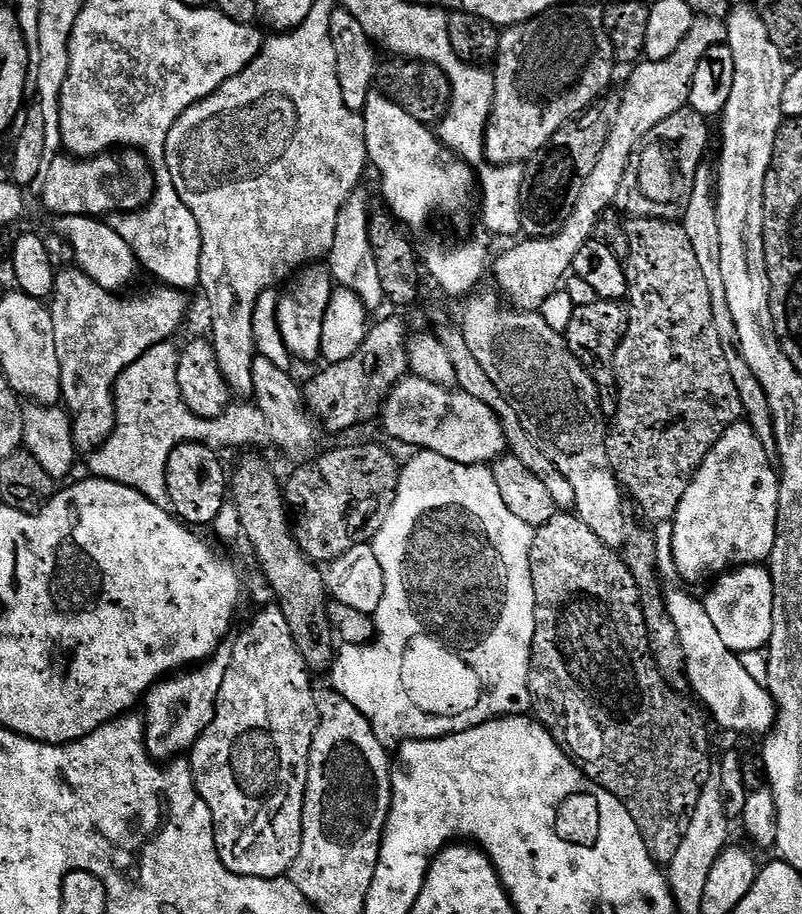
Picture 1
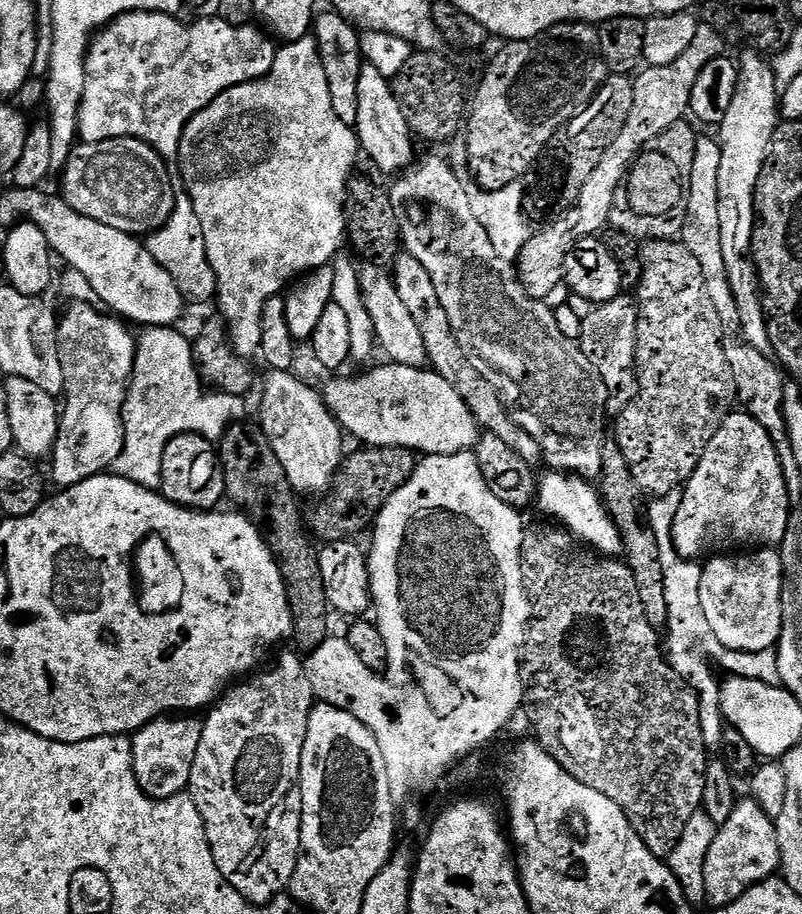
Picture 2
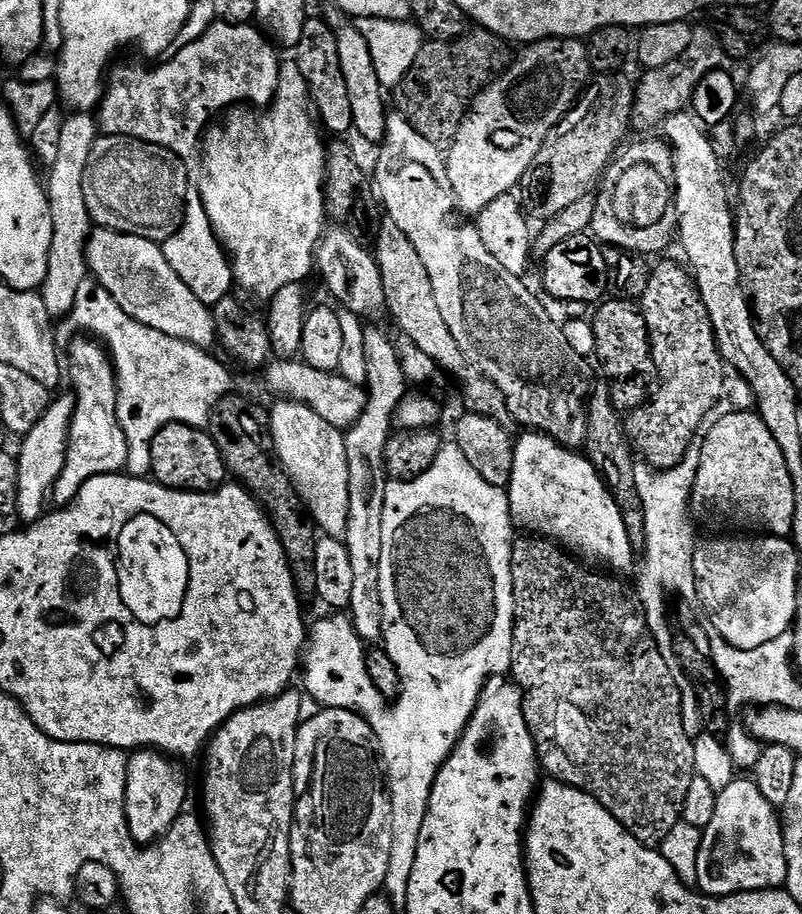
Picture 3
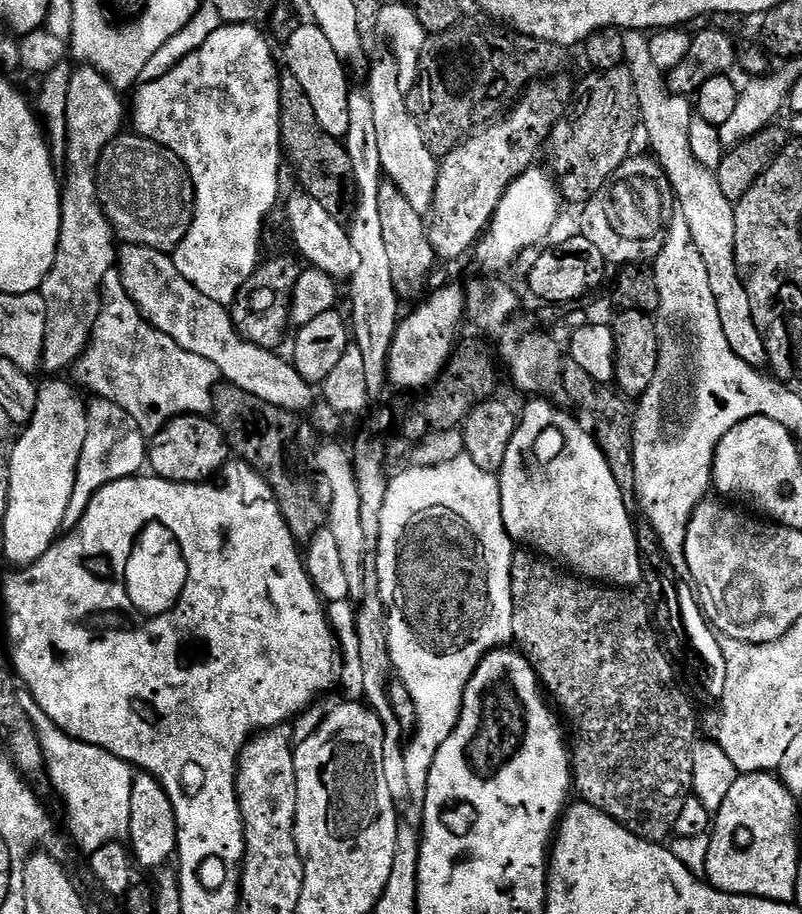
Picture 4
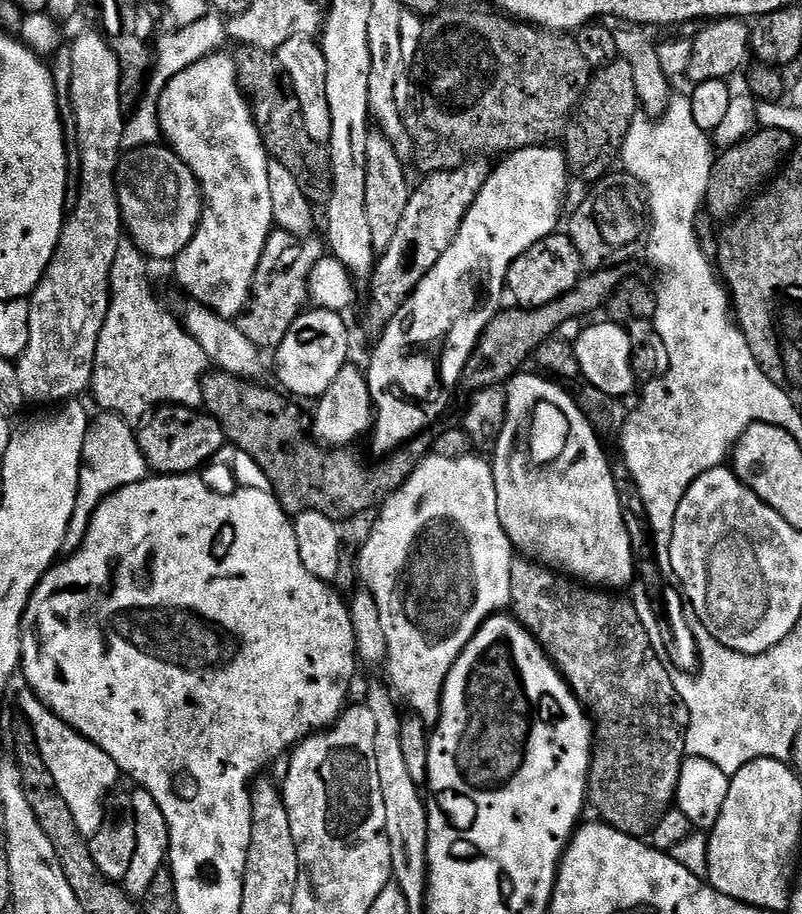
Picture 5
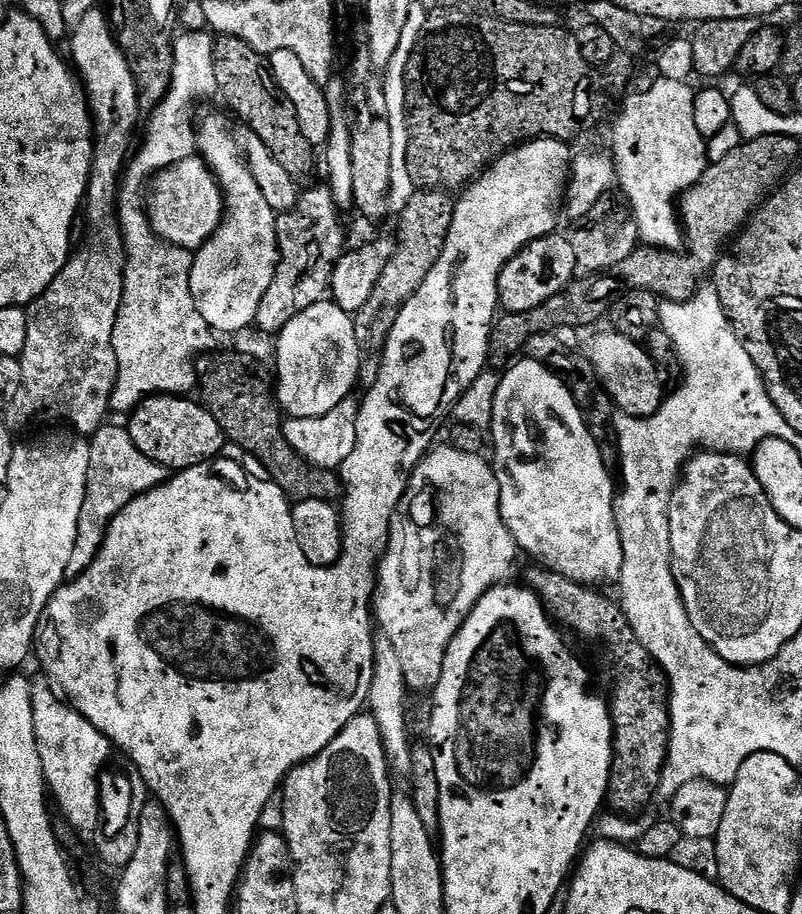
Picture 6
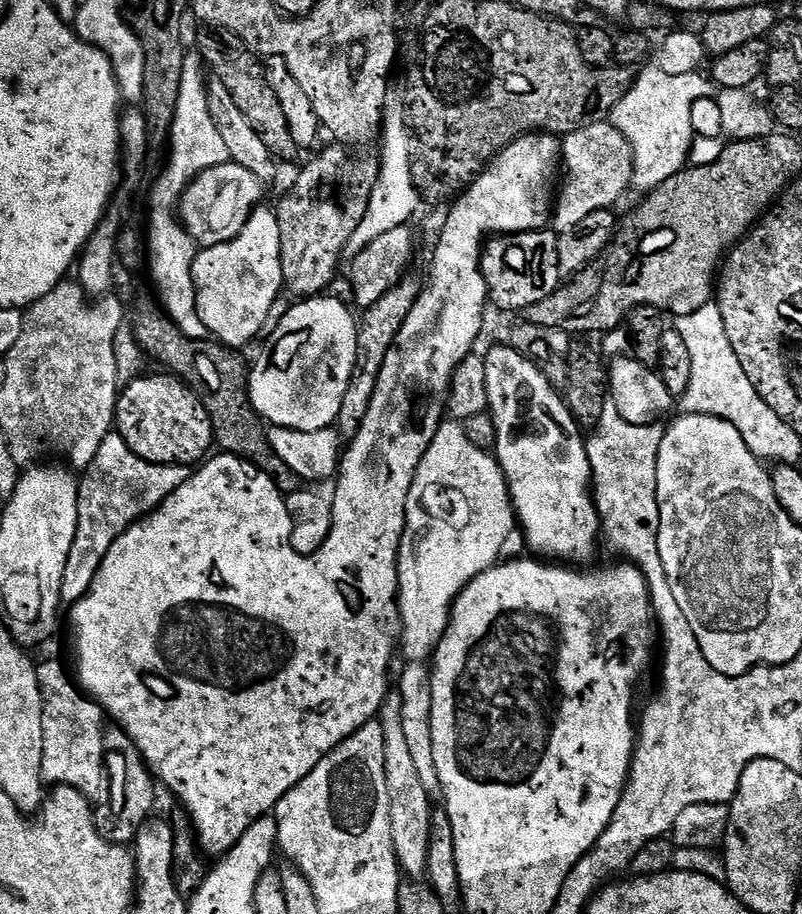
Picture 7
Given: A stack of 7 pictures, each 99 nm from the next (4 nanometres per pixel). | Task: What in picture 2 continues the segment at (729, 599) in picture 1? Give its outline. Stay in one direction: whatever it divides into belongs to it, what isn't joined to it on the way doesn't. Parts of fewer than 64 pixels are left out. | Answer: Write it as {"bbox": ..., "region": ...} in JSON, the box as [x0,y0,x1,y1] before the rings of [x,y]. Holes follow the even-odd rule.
{"bbox":[701,550,786,654],"region":[[[752,550],[747,554],[716,554],[709,564],[703,565],[701,574],[701,606],[706,612],[722,646],[732,651],[763,654],[762,652],[775,649],[780,642],[784,629],[784,606],[786,603],[786,579],[784,577],[784,559],[776,550]]]}

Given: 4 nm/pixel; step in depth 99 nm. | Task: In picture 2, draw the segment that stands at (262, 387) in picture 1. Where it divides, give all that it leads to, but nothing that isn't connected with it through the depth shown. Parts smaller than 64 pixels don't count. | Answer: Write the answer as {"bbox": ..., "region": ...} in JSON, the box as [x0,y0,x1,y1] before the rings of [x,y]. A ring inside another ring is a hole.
{"bbox":[258,369,344,493],"region":[[[271,369],[268,374],[258,417],[261,428],[282,462],[293,491],[325,493],[344,460],[343,429],[324,403],[323,395],[294,376],[293,371]]]}

